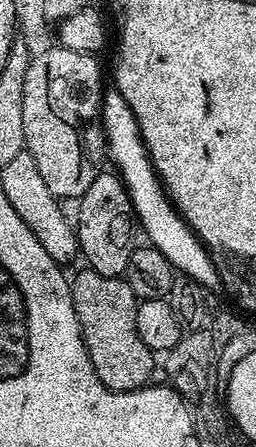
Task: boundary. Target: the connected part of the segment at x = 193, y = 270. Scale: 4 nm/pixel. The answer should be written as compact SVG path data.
M115 87L107 88L101 94L101 130L105 136L107 154L111 161L113 159L117 166L114 167L127 187L133 214L139 226L141 223L149 244L162 251L170 259L172 268L179 274L191 278L206 291L219 290L222 273L218 265L215 265L217 262L213 260L209 250L199 241L196 234L185 224L183 217L176 212L175 206L163 197L163 182L157 176L152 160L149 159L148 149L141 138L134 113Z

